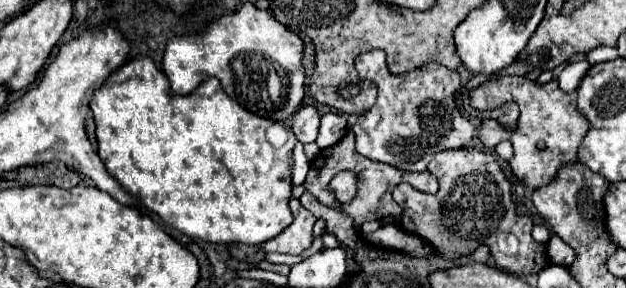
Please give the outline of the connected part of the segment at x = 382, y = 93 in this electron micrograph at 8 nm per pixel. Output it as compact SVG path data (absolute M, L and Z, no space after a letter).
M375 49L355 59L363 81L377 85L377 103L353 125L357 151L373 161L389 163L403 171L427 171L433 155L449 149L463 149L475 137L475 125L465 119L455 103L455 93L463 87L459 73L439 63L427 63L423 69L393 75L387 69L385 53Z

